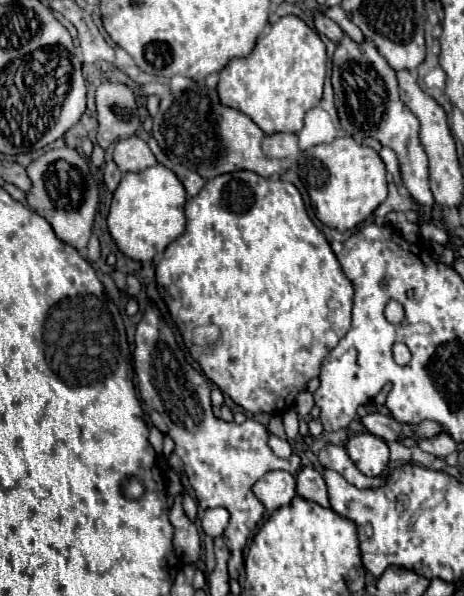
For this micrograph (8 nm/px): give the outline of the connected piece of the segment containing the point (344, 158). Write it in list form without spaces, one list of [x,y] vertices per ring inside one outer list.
[[[339,137],[333,143],[323,143],[313,149],[303,151],[301,167],[303,167],[303,179],[307,185],[307,193],[311,197],[311,203],[315,205],[315,215],[327,227],[333,227],[339,231],[353,229],[359,223],[363,223],[387,197],[387,179],[385,179],[387,173],[385,173],[385,165],[381,157],[377,155],[375,149],[359,145],[351,137]]]

